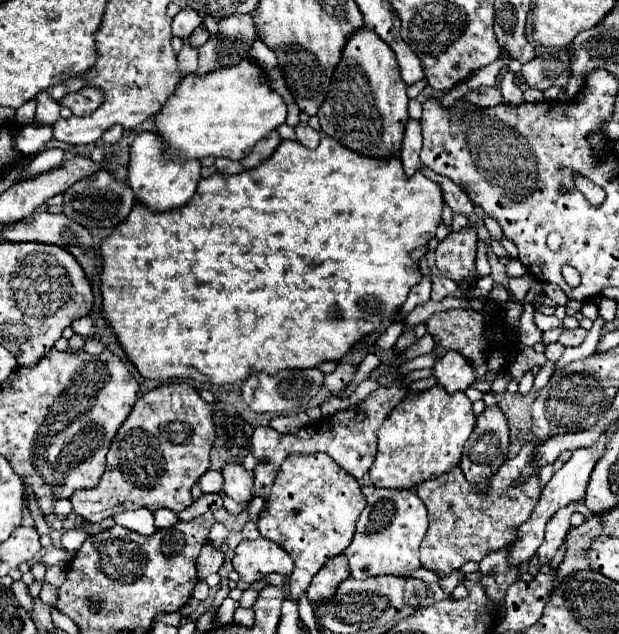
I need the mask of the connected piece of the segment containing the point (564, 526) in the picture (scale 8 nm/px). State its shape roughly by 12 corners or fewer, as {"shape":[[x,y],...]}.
{"shape":[[576,505],[562,507],[546,525],[546,539],[538,547],[546,565],[570,529]]}

